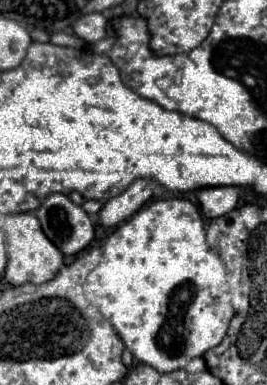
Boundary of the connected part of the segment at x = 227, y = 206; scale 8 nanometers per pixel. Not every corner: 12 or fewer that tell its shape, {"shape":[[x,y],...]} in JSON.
{"shape":[[233,186],[201,188],[201,212],[213,220],[237,206]]}

